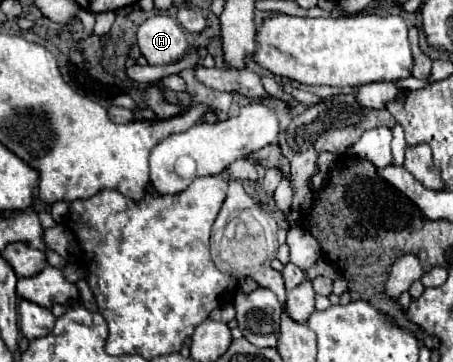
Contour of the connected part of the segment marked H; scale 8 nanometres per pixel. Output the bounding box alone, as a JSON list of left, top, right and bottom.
[138,16,188,66]

